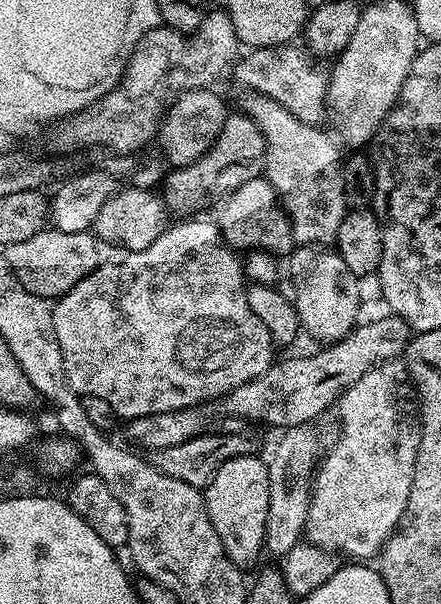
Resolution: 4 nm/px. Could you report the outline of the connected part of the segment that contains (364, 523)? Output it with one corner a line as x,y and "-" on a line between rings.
403,362
380,363
370,369
354,385
344,390
338,400
340,407
340,436
336,447
327,448
312,477
307,542
334,551
352,561
368,561
379,556
384,543
396,531
410,497
414,461
420,440
418,396
407,366

